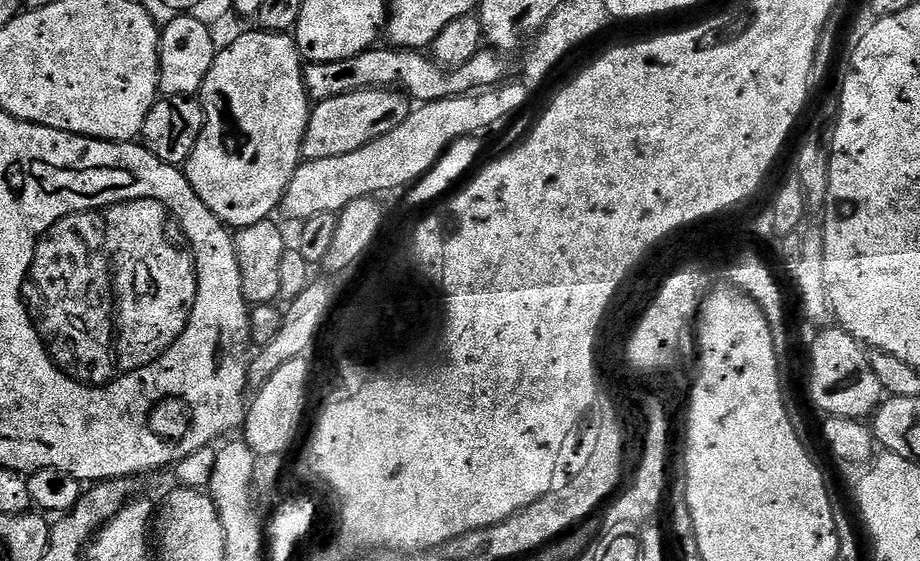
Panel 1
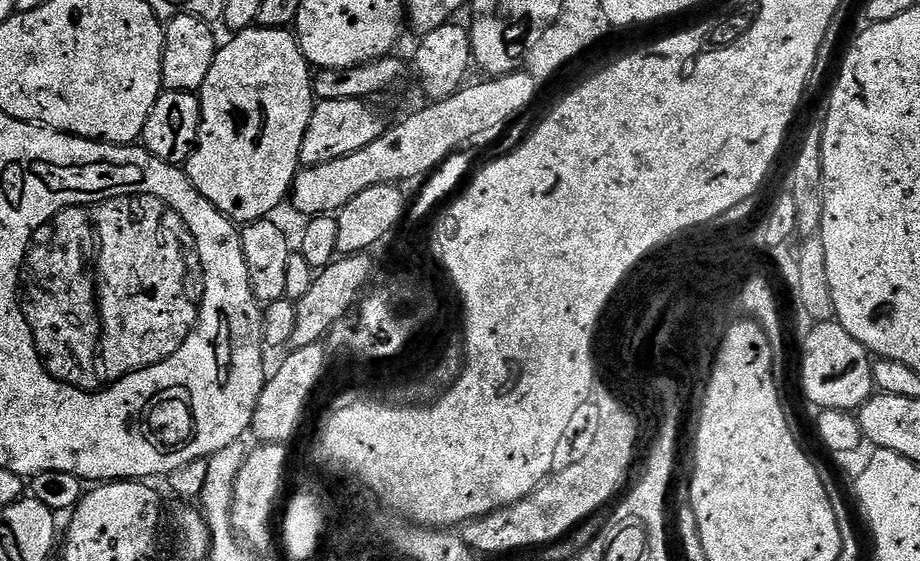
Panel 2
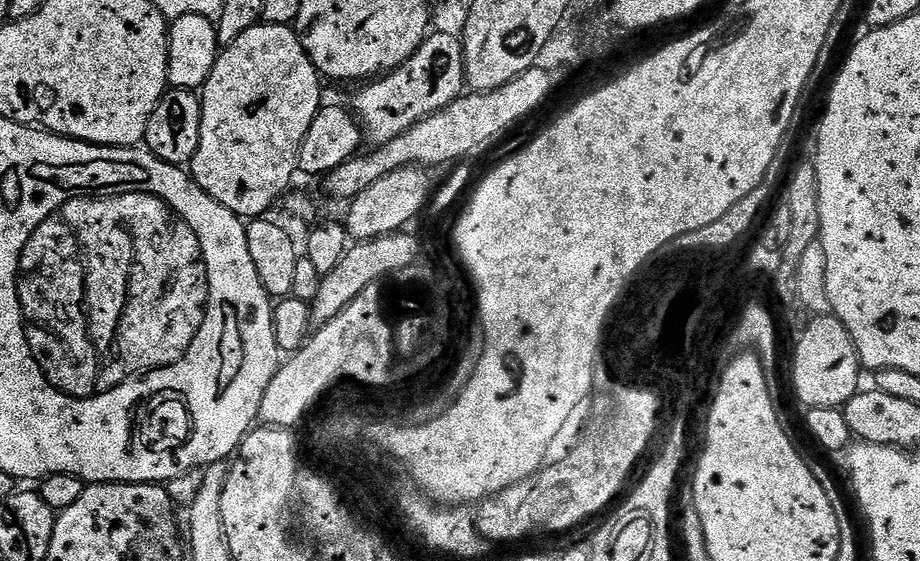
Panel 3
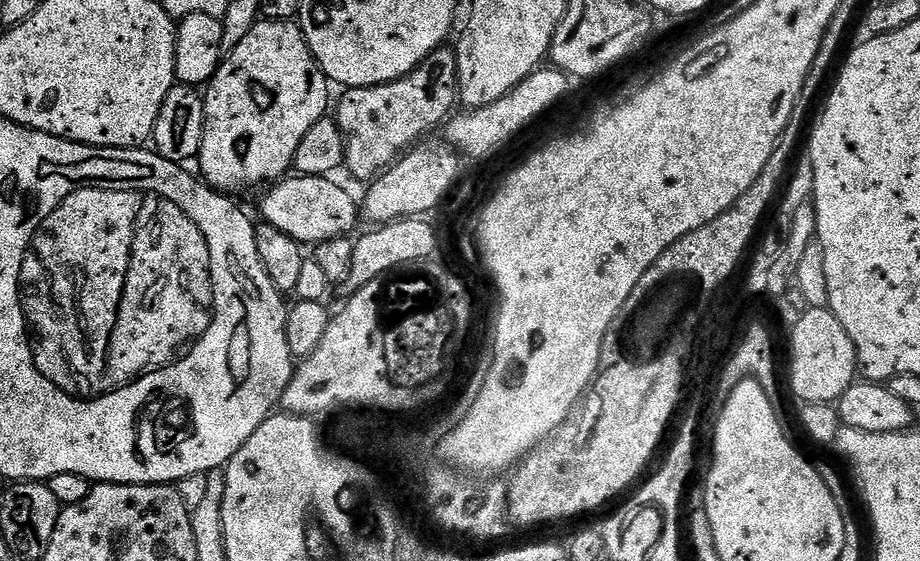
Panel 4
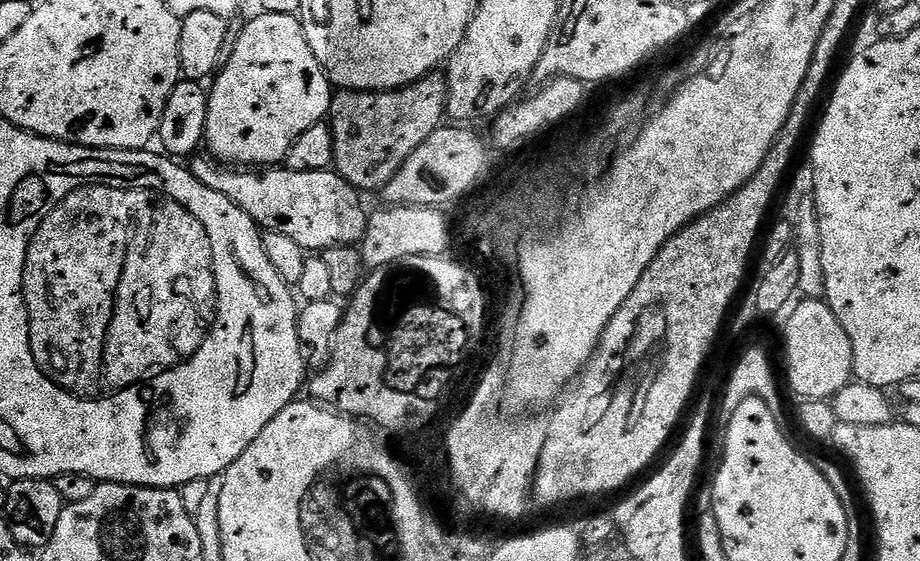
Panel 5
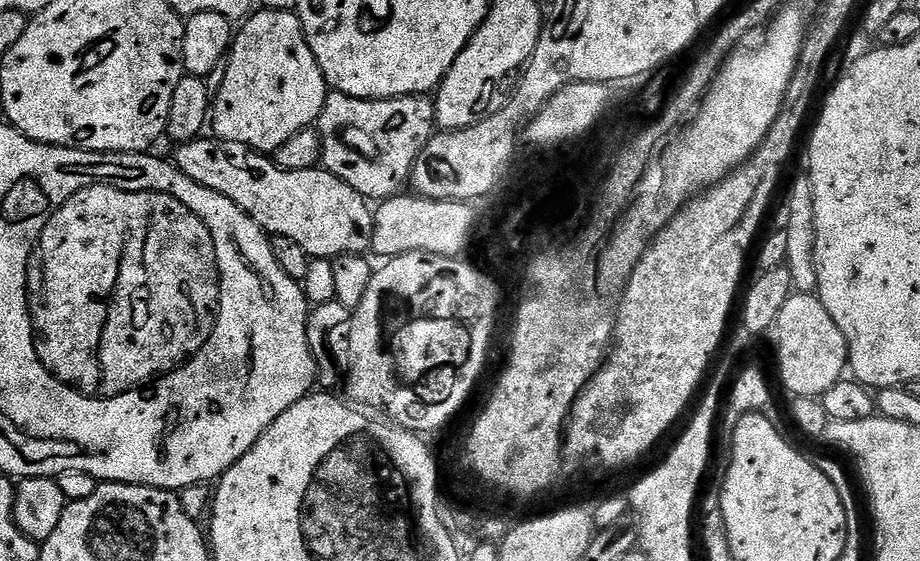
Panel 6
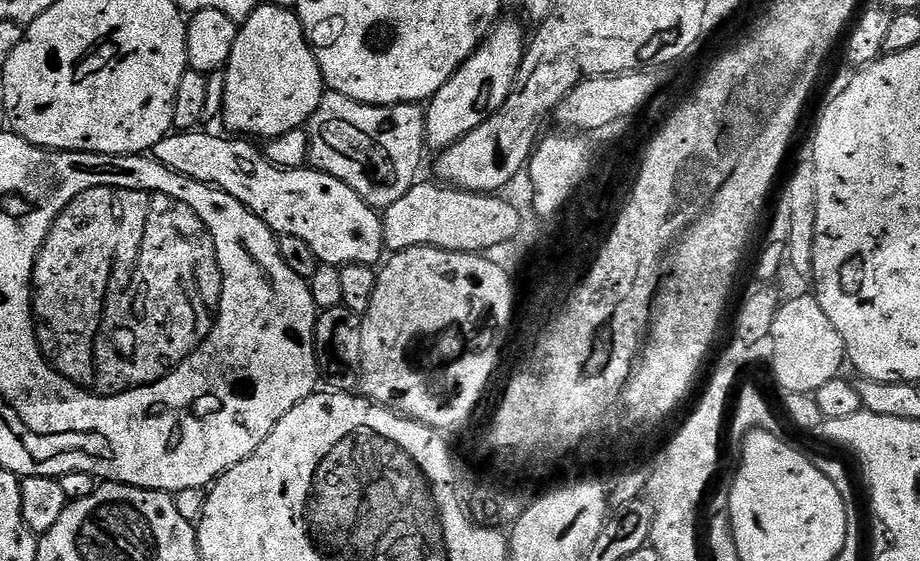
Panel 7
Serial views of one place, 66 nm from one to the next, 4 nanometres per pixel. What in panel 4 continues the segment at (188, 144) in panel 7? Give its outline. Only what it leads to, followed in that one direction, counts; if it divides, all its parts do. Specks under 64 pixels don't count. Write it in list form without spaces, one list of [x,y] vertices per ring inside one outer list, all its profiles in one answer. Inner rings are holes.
[[[292,174],[273,183],[263,193],[264,201],[260,204],[263,223],[282,230],[282,234],[290,234],[290,238],[302,246],[315,246],[330,238],[349,235],[356,224],[356,216],[358,220],[358,204],[352,201],[351,194],[342,185],[334,181],[326,176]]]

